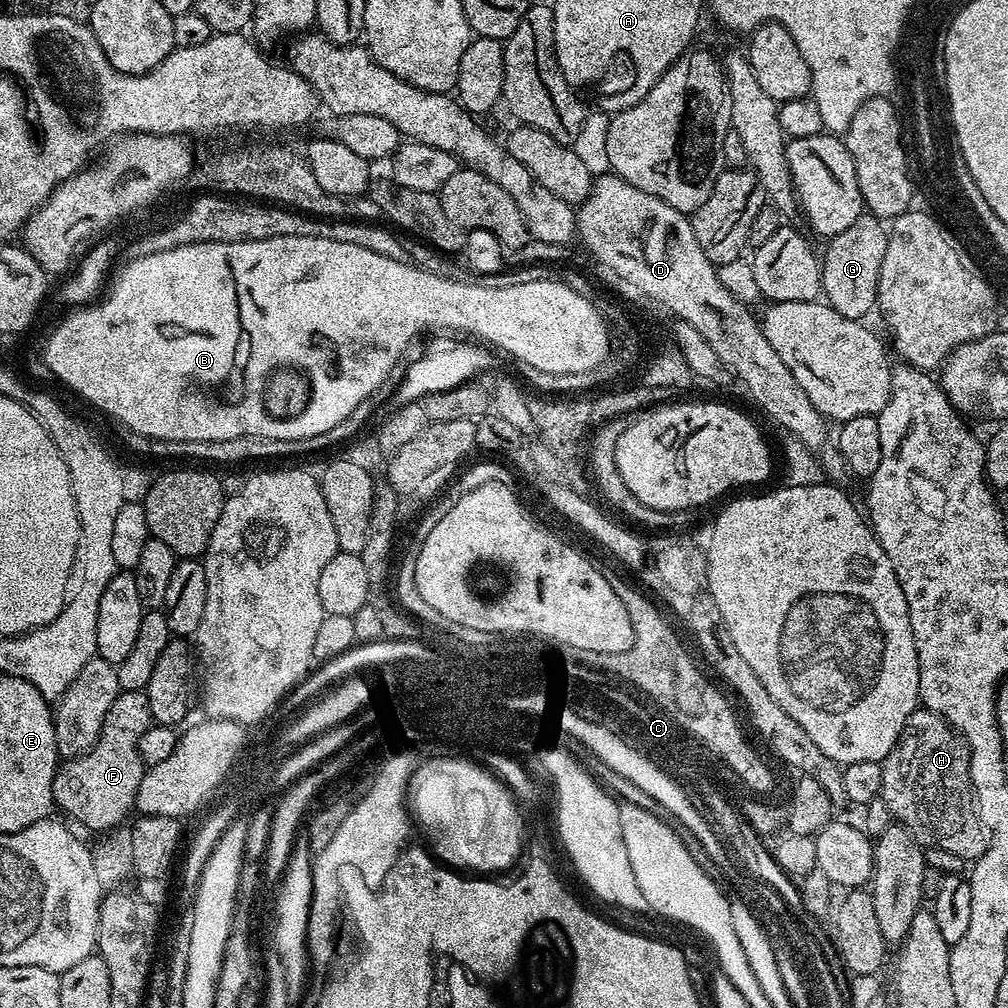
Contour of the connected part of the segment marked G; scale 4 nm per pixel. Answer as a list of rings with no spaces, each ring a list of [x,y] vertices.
[[[865,210],[860,213],[842,234],[834,234],[822,248],[822,263],[820,266],[820,287],[823,299],[842,318],[863,321],[864,315],[871,308],[877,307],[876,291],[878,278],[882,270],[882,258],[886,258],[886,242],[889,229],[885,221]]]

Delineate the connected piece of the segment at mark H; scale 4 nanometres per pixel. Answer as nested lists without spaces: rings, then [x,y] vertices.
[[[918,706],[910,718],[906,718],[906,726],[890,754],[882,761],[882,790],[880,799],[886,802],[893,821],[902,824],[906,830],[924,848],[941,848],[950,850],[950,854],[958,854],[966,862],[974,862],[988,848],[986,829],[974,807],[974,793],[970,778],[970,762],[972,753],[968,744],[956,729],[941,718],[937,712]]]

